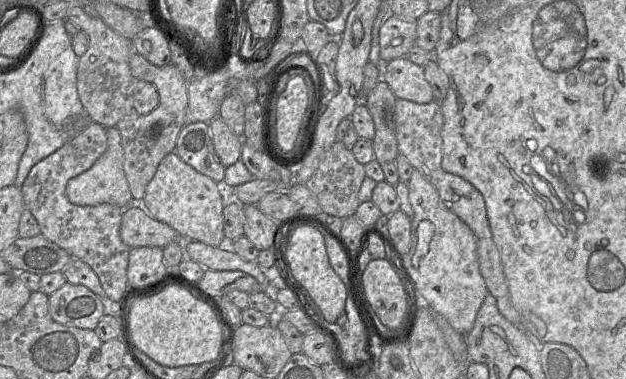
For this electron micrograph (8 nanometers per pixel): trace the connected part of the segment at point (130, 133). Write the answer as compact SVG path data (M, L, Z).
M135 51L130 57L129 66L134 77L152 83L159 94L159 104L152 112L147 115L129 115L116 124L121 134L124 172L131 194L134 199L143 199L158 165L166 155L175 152L179 132L186 125L188 81L172 63L155 66Z

